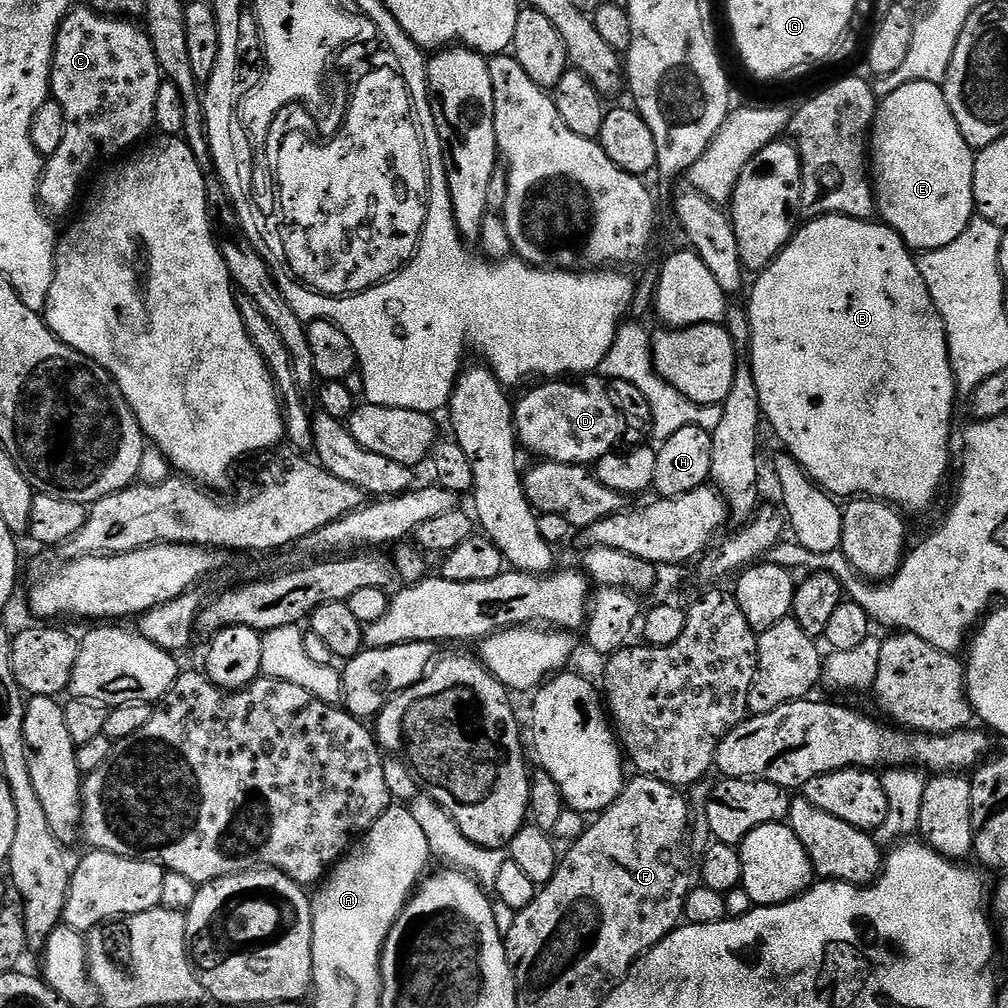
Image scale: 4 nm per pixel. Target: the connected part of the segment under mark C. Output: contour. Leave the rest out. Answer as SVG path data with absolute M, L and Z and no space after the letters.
M87 6L73 8L60 23L56 35L56 53L52 55L50 96L58 102L58 106L62 106L62 114L66 114L66 135L62 138L62 146L58 146L58 150L47 157L44 174L40 178L40 202L53 217L64 216L75 206L80 187L95 170L96 164L111 156L123 157L141 143L139 140L148 131L153 131L156 122L154 102L158 102L161 79L158 58L154 58L154 46L139 23L128 18L104 16Z

